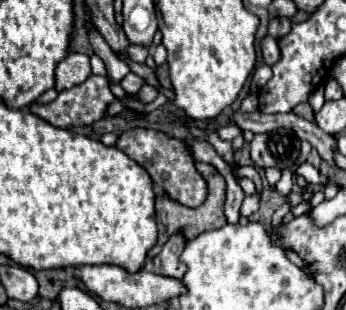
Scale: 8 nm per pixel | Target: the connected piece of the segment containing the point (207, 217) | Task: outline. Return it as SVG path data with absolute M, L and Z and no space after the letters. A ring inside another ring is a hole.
M196 162L196 168L208 180L208 188L210 188L210 194L202 206L188 208L188 206L168 200L168 196L158 198L158 208L162 208L166 214L166 220L164 220L166 232L176 234L178 230L182 230L188 240L196 238L198 234L206 230L214 230L226 224L226 218L222 212L224 192L226 192L224 178L210 164Z

